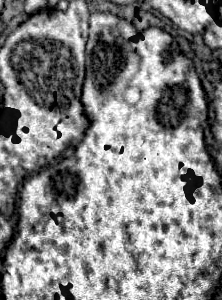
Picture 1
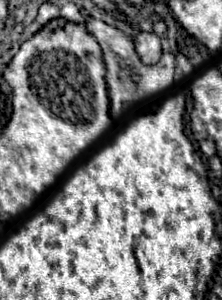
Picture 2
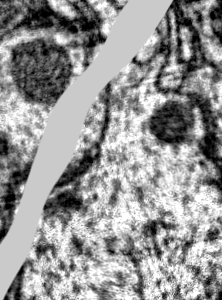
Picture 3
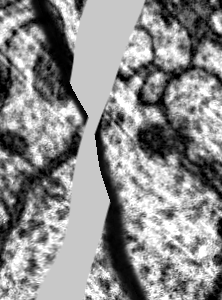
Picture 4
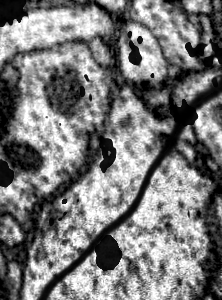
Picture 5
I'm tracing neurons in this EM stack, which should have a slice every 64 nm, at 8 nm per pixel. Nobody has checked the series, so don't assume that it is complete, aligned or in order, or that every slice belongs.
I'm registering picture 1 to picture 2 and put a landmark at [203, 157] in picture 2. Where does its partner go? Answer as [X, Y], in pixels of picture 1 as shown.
[215, 168]

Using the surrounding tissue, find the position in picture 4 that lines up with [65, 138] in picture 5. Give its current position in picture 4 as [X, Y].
[55, 124]

